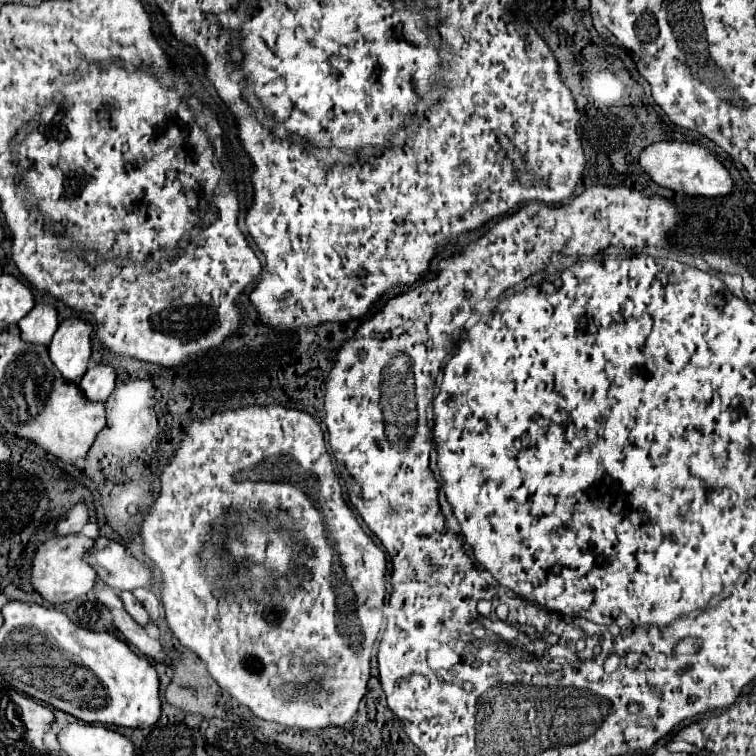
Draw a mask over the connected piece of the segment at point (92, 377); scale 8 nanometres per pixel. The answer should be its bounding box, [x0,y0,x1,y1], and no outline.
[79,363,115,403]

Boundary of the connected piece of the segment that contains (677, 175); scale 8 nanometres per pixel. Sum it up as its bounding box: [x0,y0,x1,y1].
[639,141,733,199]

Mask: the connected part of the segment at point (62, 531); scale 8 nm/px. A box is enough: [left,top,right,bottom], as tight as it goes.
[57,501,89,535]

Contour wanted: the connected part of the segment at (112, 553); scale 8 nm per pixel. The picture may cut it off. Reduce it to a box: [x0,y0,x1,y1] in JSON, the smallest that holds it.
[87,537,153,591]

